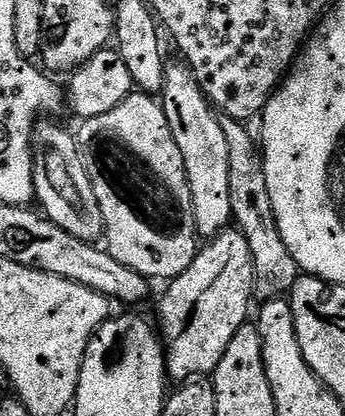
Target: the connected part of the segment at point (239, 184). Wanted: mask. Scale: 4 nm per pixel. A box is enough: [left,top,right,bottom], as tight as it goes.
[221,118,298,300]

